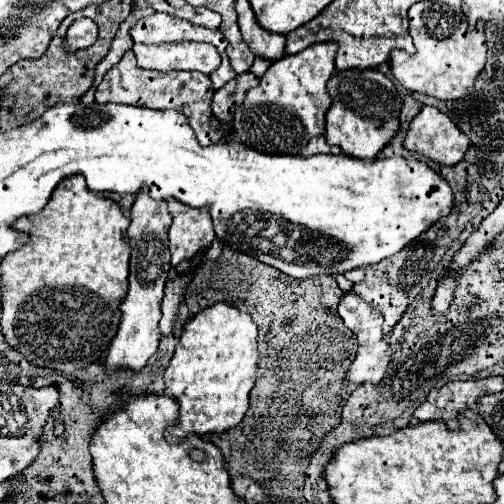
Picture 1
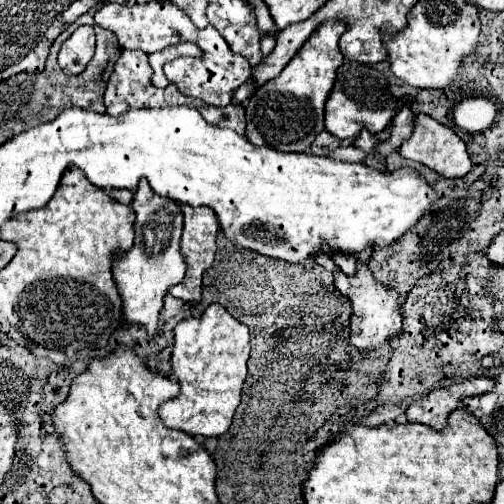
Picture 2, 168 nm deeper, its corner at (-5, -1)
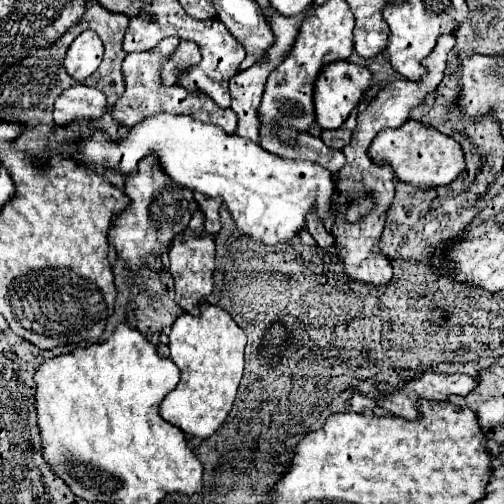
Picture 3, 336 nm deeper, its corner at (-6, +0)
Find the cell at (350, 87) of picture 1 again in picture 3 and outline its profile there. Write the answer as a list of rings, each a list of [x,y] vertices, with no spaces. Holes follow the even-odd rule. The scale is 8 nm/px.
[[[352,62],[330,64],[324,70],[324,74],[320,74],[320,80],[316,80],[316,96],[314,96],[316,122],[328,130],[340,128],[350,116],[350,112],[358,108],[360,102],[366,98],[366,92],[370,90],[370,82],[372,82],[372,72],[366,66],[358,66]]]

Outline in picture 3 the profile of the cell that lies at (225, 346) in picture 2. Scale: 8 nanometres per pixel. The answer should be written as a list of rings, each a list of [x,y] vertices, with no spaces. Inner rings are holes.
[[[202,304],[200,306],[200,316],[192,316],[192,314],[182,314],[172,330],[170,330],[170,360],[180,368],[182,378],[178,382],[178,386],[162,400],[160,404],[160,416],[166,422],[172,422],[174,426],[182,428],[184,434],[190,436],[198,436],[198,438],[208,438],[212,436],[228,418],[234,398],[236,398],[236,390],[238,384],[242,380],[242,372],[244,372],[244,346],[246,346],[246,334],[238,328],[238,324],[234,324],[232,316],[212,304]]]

